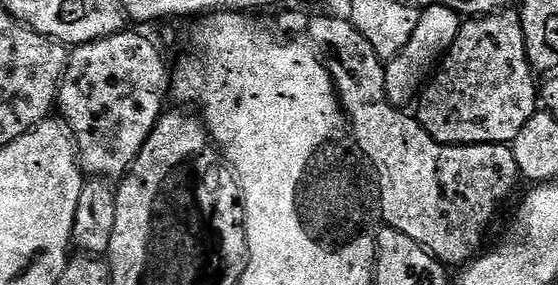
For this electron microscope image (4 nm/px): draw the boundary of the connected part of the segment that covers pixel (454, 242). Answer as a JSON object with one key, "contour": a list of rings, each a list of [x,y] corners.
{"contour":[[[348,17],[311,19],[309,38],[308,41],[329,70],[355,146],[357,141],[356,149],[361,149],[377,169],[375,177],[379,183],[384,225],[388,229],[403,232],[403,236],[411,236],[415,244],[419,244],[446,267],[461,268],[472,262],[482,249],[481,241],[485,238],[485,229],[492,224],[497,209],[512,196],[513,189],[519,183],[519,171],[512,149],[499,142],[446,146],[445,143],[433,139],[412,113],[392,106],[389,102],[385,91],[385,62],[375,52],[375,48],[371,48],[367,40],[363,40],[363,32],[355,29]]]}

